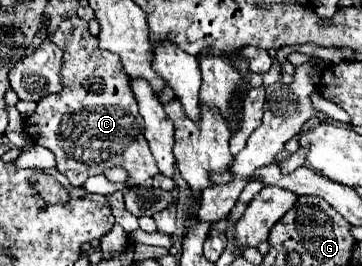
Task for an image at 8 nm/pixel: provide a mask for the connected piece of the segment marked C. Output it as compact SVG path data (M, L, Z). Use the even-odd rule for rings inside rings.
M70 17L54 31L52 41L62 47L62 91L44 97L36 111L24 119L24 131L36 145L56 155L58 171L80 187L88 177L100 175L110 167L122 167L128 173L128 187L138 187L158 173L148 141L142 133L142 117L132 93L128 75L114 53L98 49L96 37L90 35L88 23Z

